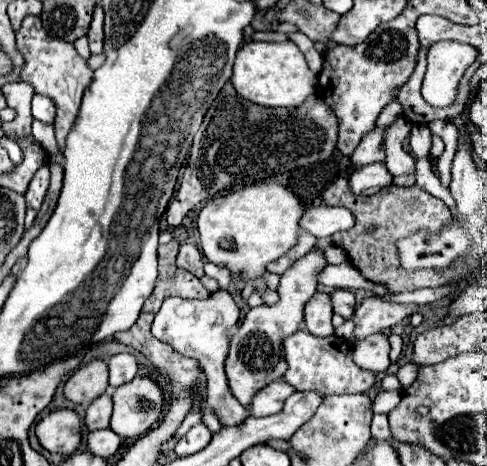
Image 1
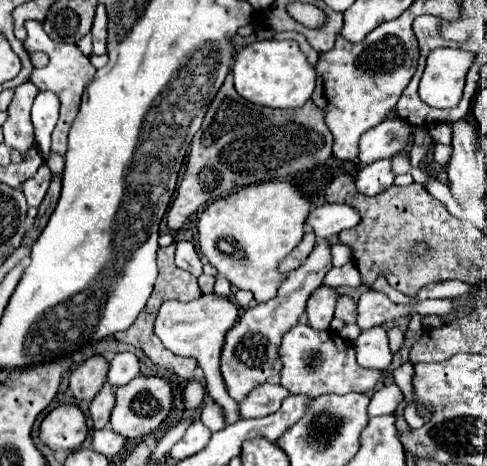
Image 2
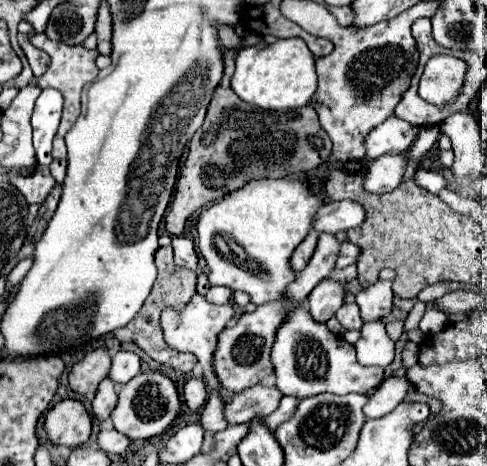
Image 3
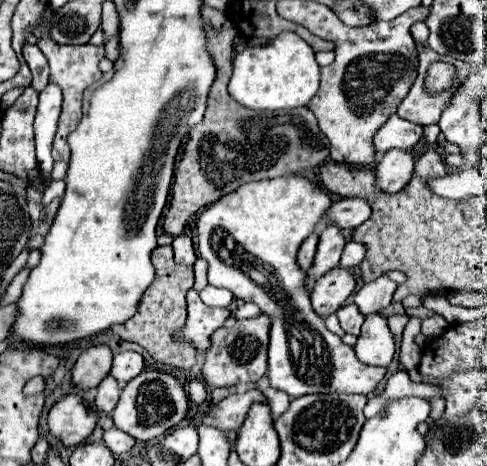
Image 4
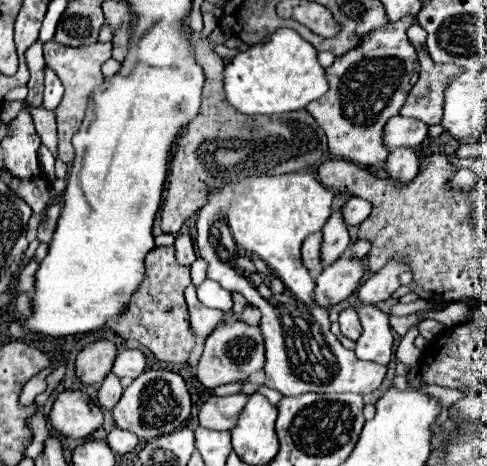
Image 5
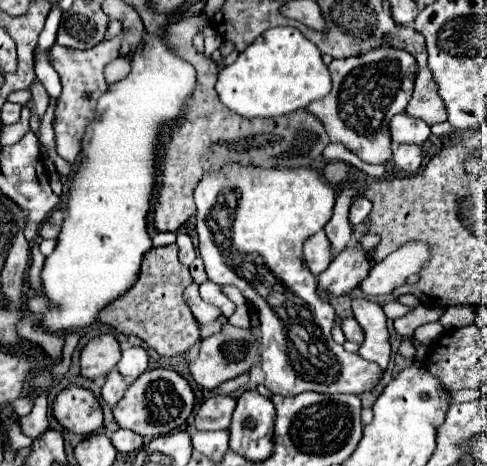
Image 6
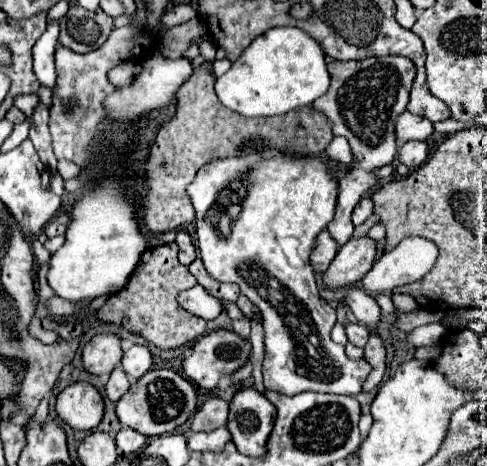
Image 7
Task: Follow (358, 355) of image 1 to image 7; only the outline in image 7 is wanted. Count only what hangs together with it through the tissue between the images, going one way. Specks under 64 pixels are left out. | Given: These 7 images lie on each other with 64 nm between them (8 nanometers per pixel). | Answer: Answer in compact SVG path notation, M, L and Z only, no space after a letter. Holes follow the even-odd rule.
M354 286L342 288L342 292L344 292L344 302L352 308L356 318L368 326L376 326L376 322L380 318L380 308L378 308L376 300L368 292L354 288ZM372 332L370 340L368 340L366 348L364 348L364 354L366 354L364 358L368 360L368 364L372 364L372 372L370 372L368 380L364 382L364 390L368 392L368 390L376 388L376 386L382 382L384 368L386 368L386 364L384 364L384 360L386 360L386 352L384 352L384 344L382 344L382 340L378 338L378 334Z

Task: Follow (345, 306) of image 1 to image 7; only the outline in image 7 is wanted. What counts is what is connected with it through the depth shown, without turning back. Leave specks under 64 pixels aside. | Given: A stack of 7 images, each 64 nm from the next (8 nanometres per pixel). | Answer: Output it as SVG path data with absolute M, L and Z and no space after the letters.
M350 324L350 326L346 326L346 334L348 334L348 342L354 344L354 346L358 346L358 348L364 348L366 342L368 342L368 336L370 336L368 328L362 326L362 324Z

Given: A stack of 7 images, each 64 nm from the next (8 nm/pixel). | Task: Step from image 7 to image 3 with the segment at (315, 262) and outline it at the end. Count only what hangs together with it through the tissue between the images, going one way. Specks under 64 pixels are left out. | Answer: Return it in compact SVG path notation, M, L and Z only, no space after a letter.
M310 230L310 234L302 240L302 244L296 248L296 252L292 254L292 268L296 272L302 272L308 264L308 260L312 258L314 254L314 248L316 248L316 242L318 242L318 232L316 230Z

